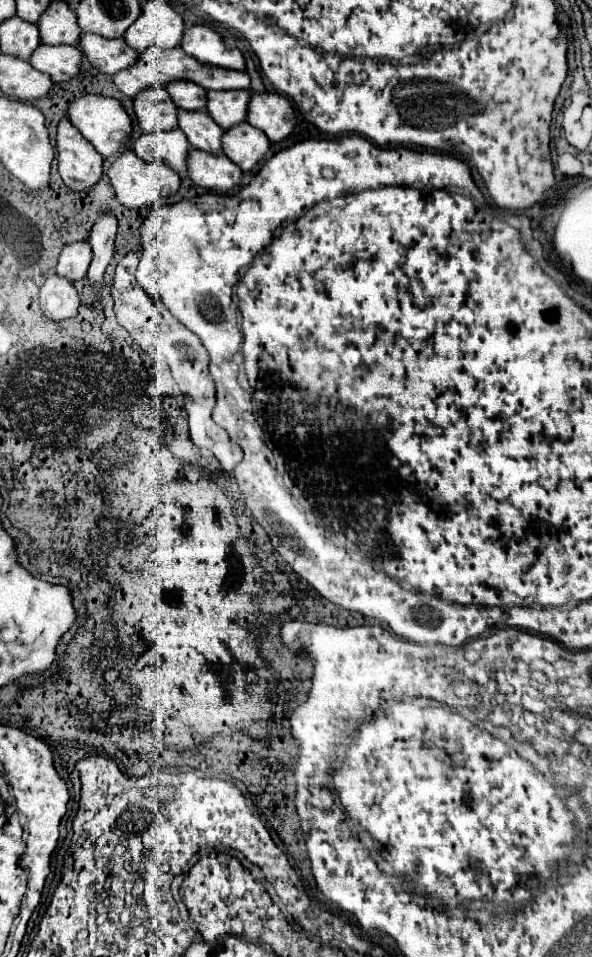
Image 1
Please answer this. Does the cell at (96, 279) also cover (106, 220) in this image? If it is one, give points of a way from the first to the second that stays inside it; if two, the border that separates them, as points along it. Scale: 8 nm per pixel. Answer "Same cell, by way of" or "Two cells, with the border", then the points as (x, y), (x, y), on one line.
Same cell, by way of (101, 250)

